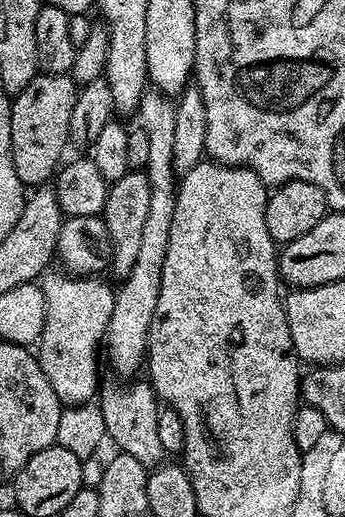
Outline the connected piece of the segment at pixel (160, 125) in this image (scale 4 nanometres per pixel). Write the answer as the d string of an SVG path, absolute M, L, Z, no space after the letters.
M158 88L144 90L137 111L138 125L147 133L149 139L149 160L145 167L145 173L149 180L149 217L145 219L145 228L141 235L141 249L137 252L137 264L129 272L129 276L122 279L121 285L115 290L115 303L113 304L113 316L109 320L107 337L105 339L105 352L111 356L112 366L121 376L135 376L144 365L147 357L147 333L153 320L153 312L157 308L157 296L161 292L161 268L165 268L165 248L169 244L169 228L175 211L177 197L177 175L173 164L173 139L175 130L175 102Z

